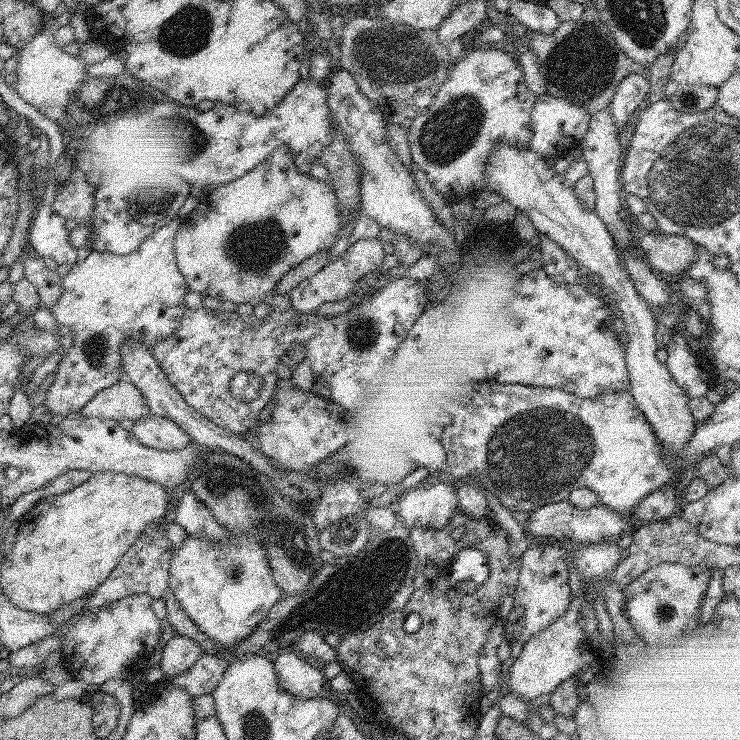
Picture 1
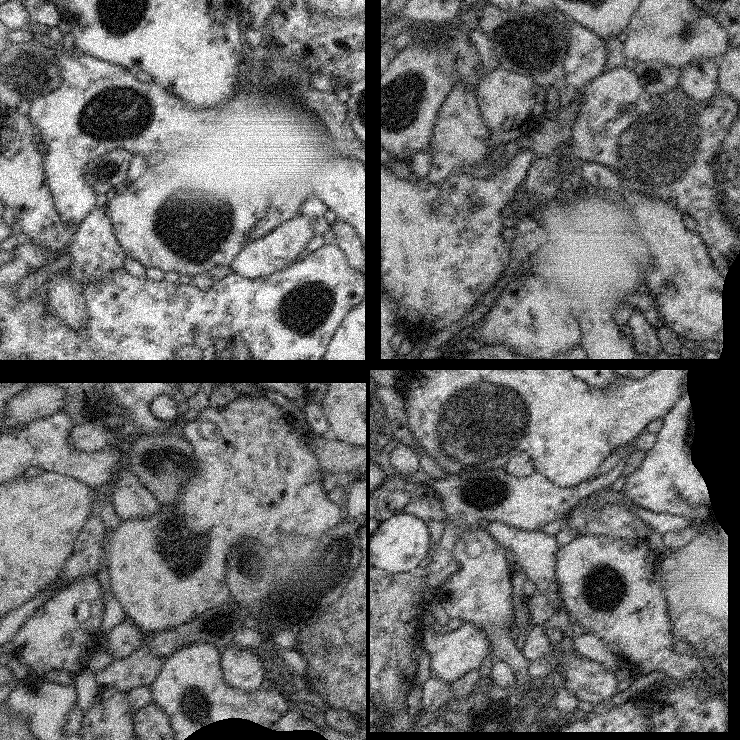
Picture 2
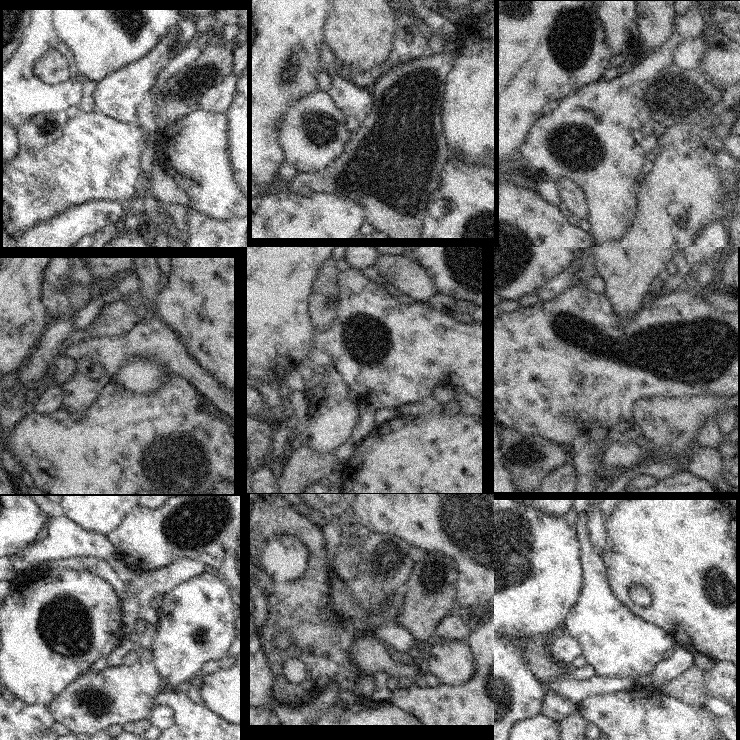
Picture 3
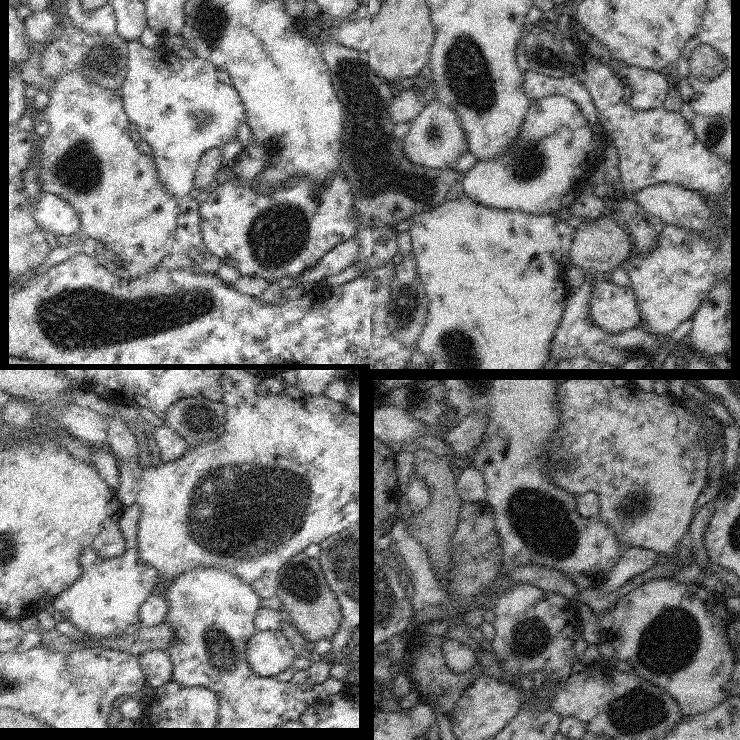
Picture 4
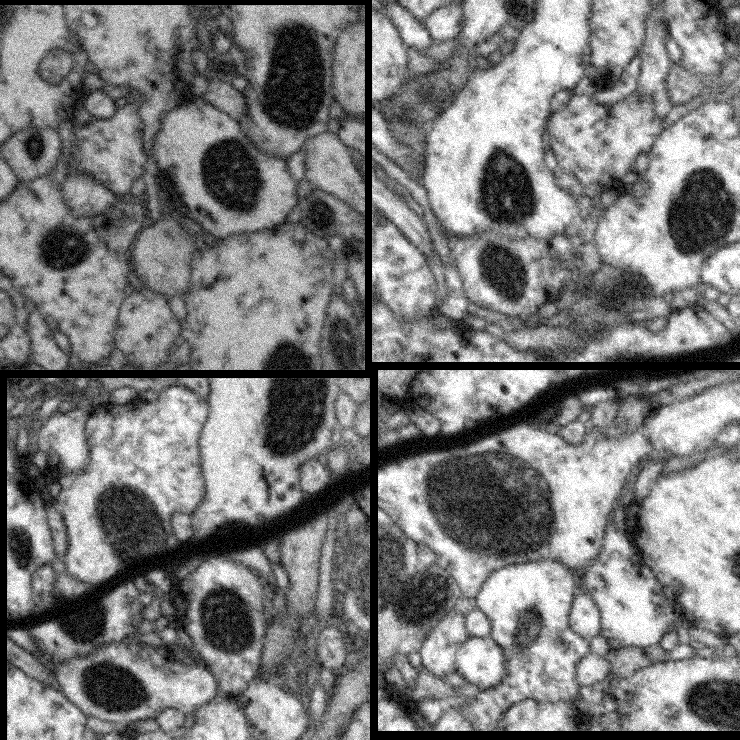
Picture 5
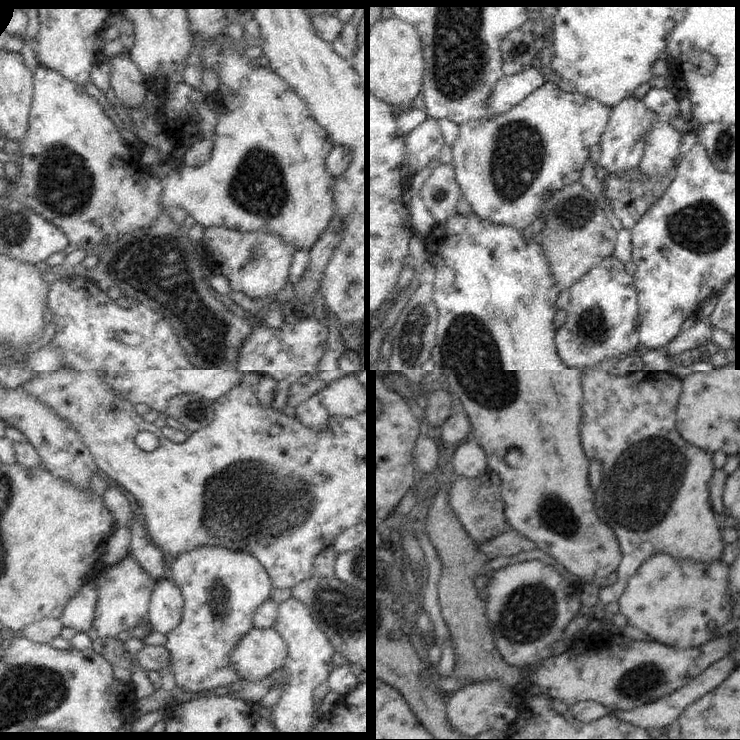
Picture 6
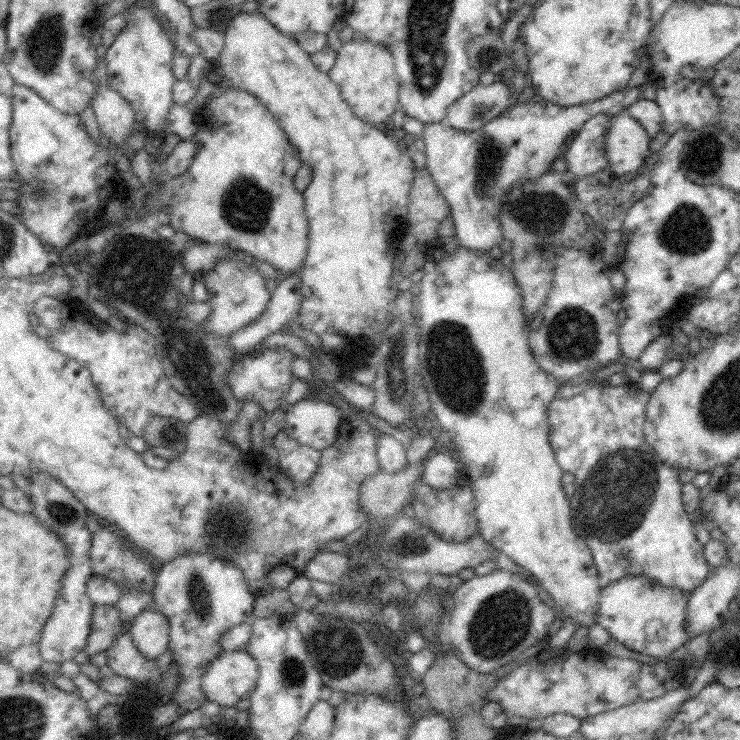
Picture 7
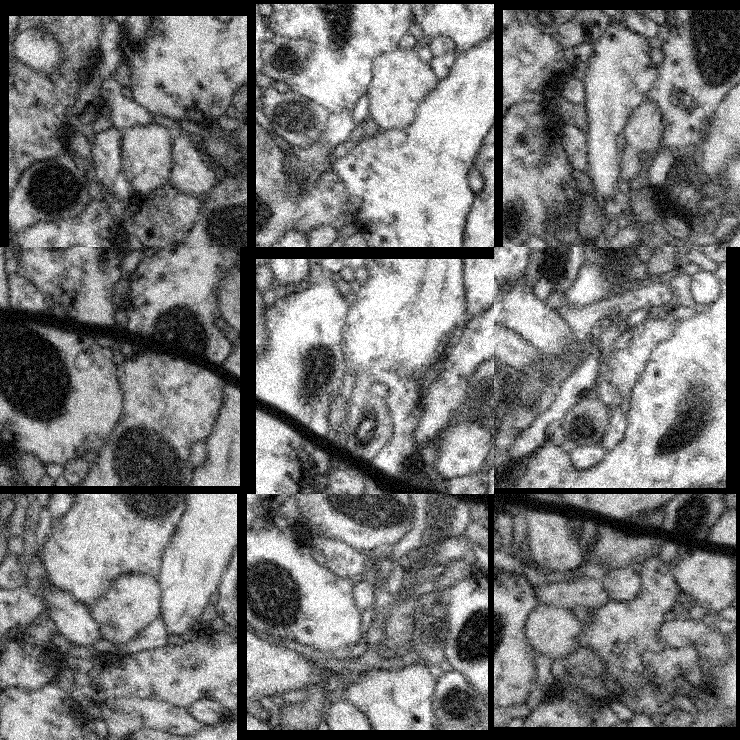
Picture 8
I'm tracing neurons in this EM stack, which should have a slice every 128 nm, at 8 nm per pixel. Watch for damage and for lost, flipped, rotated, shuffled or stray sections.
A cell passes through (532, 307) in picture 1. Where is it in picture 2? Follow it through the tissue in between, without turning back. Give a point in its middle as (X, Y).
(531, 316)

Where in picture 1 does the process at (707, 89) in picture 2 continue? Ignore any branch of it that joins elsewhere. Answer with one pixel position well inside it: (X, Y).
(739, 98)

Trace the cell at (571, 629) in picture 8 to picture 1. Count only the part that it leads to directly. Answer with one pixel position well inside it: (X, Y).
(296, 676)

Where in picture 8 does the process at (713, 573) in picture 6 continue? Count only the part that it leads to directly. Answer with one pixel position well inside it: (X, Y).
(131, 604)

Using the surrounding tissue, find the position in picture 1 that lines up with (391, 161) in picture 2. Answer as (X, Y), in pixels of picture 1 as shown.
(431, 192)

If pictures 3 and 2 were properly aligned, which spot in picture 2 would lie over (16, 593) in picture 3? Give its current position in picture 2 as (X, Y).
(654, 561)

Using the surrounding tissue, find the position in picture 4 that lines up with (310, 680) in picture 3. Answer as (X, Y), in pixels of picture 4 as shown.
(433, 698)

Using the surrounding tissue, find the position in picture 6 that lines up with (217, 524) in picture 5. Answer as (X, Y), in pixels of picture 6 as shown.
(563, 473)

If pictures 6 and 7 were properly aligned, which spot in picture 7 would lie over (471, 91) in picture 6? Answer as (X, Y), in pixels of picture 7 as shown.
(449, 99)

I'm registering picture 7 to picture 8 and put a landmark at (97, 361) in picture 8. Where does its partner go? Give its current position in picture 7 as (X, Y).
(666, 392)

